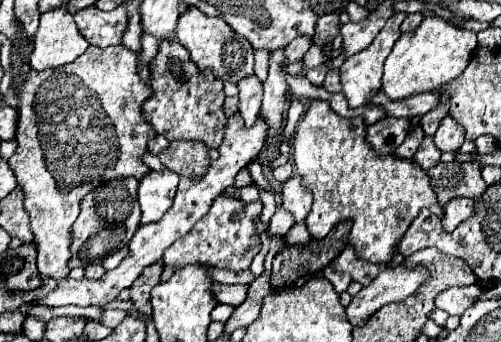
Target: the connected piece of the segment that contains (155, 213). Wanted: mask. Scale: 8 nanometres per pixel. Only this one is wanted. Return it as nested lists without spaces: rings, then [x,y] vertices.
[[[151,170],[147,178],[139,182],[139,204],[141,204],[141,224],[157,222],[169,208],[175,198],[179,176],[171,170]]]

